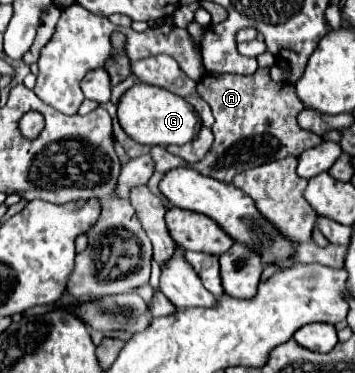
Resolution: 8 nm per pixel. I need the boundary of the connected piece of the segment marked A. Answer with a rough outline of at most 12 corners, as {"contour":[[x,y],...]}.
{"contour":[[269,67],[207,73],[215,143],[189,165],[161,145],[155,171],[237,173],[299,157],[323,139],[297,125],[293,83]]}

